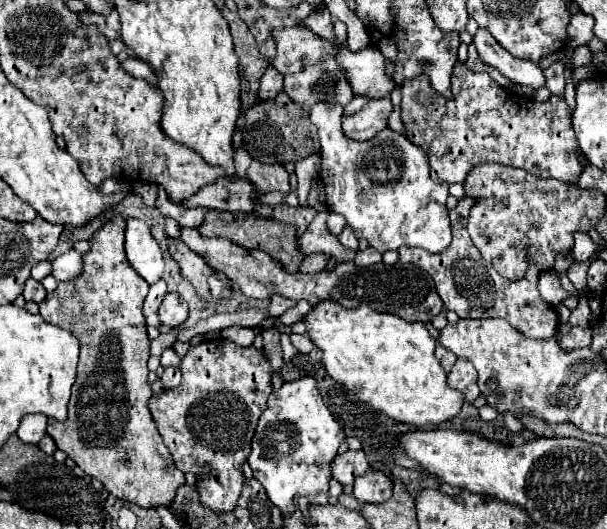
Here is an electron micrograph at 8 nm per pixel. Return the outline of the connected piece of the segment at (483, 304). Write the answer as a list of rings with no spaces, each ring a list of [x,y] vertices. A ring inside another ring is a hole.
[[[465,197],[457,203],[455,209],[449,211],[453,241],[443,253],[427,253],[427,251],[421,251],[415,247],[401,247],[399,249],[401,261],[423,267],[423,271],[427,271],[431,275],[431,279],[435,281],[437,293],[441,295],[445,309],[455,311],[461,319],[501,317],[531,339],[551,339],[559,325],[559,313],[555,313],[555,309],[547,301],[543,301],[543,297],[537,291],[537,281],[539,281],[541,269],[537,265],[531,265],[531,267],[527,267],[527,275],[523,279],[519,279],[519,281],[503,279],[491,267],[491,263],[487,263],[481,257],[479,249],[471,243],[471,237],[467,233],[467,219],[469,219],[471,205],[475,205],[475,199]]]

